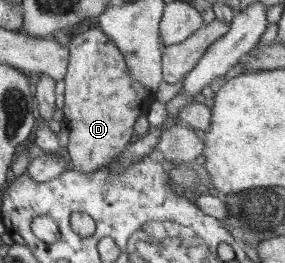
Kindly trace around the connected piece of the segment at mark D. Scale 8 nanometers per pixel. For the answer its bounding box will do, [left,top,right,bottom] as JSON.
[63,28,145,173]

